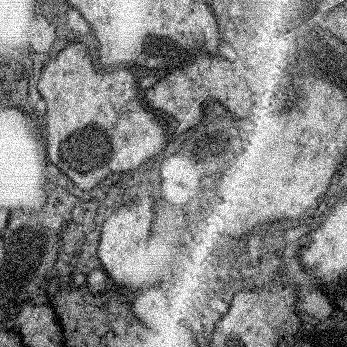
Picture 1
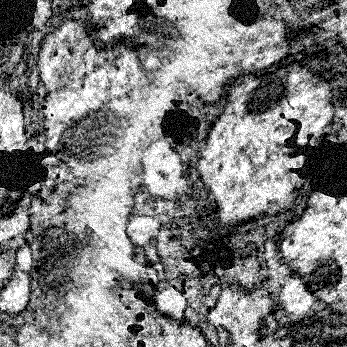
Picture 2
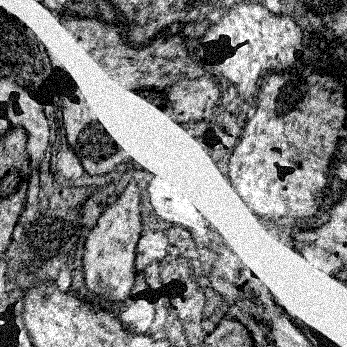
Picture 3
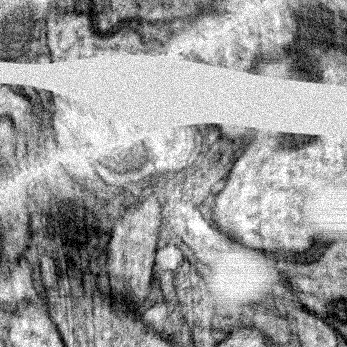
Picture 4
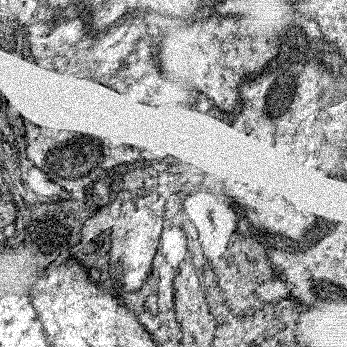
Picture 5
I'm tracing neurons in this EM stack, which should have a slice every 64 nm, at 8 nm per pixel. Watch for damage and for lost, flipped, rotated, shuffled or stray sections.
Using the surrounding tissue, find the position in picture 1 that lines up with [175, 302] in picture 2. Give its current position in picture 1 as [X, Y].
[154, 305]

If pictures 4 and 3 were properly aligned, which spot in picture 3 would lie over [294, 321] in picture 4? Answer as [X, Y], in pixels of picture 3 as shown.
[268, 319]

